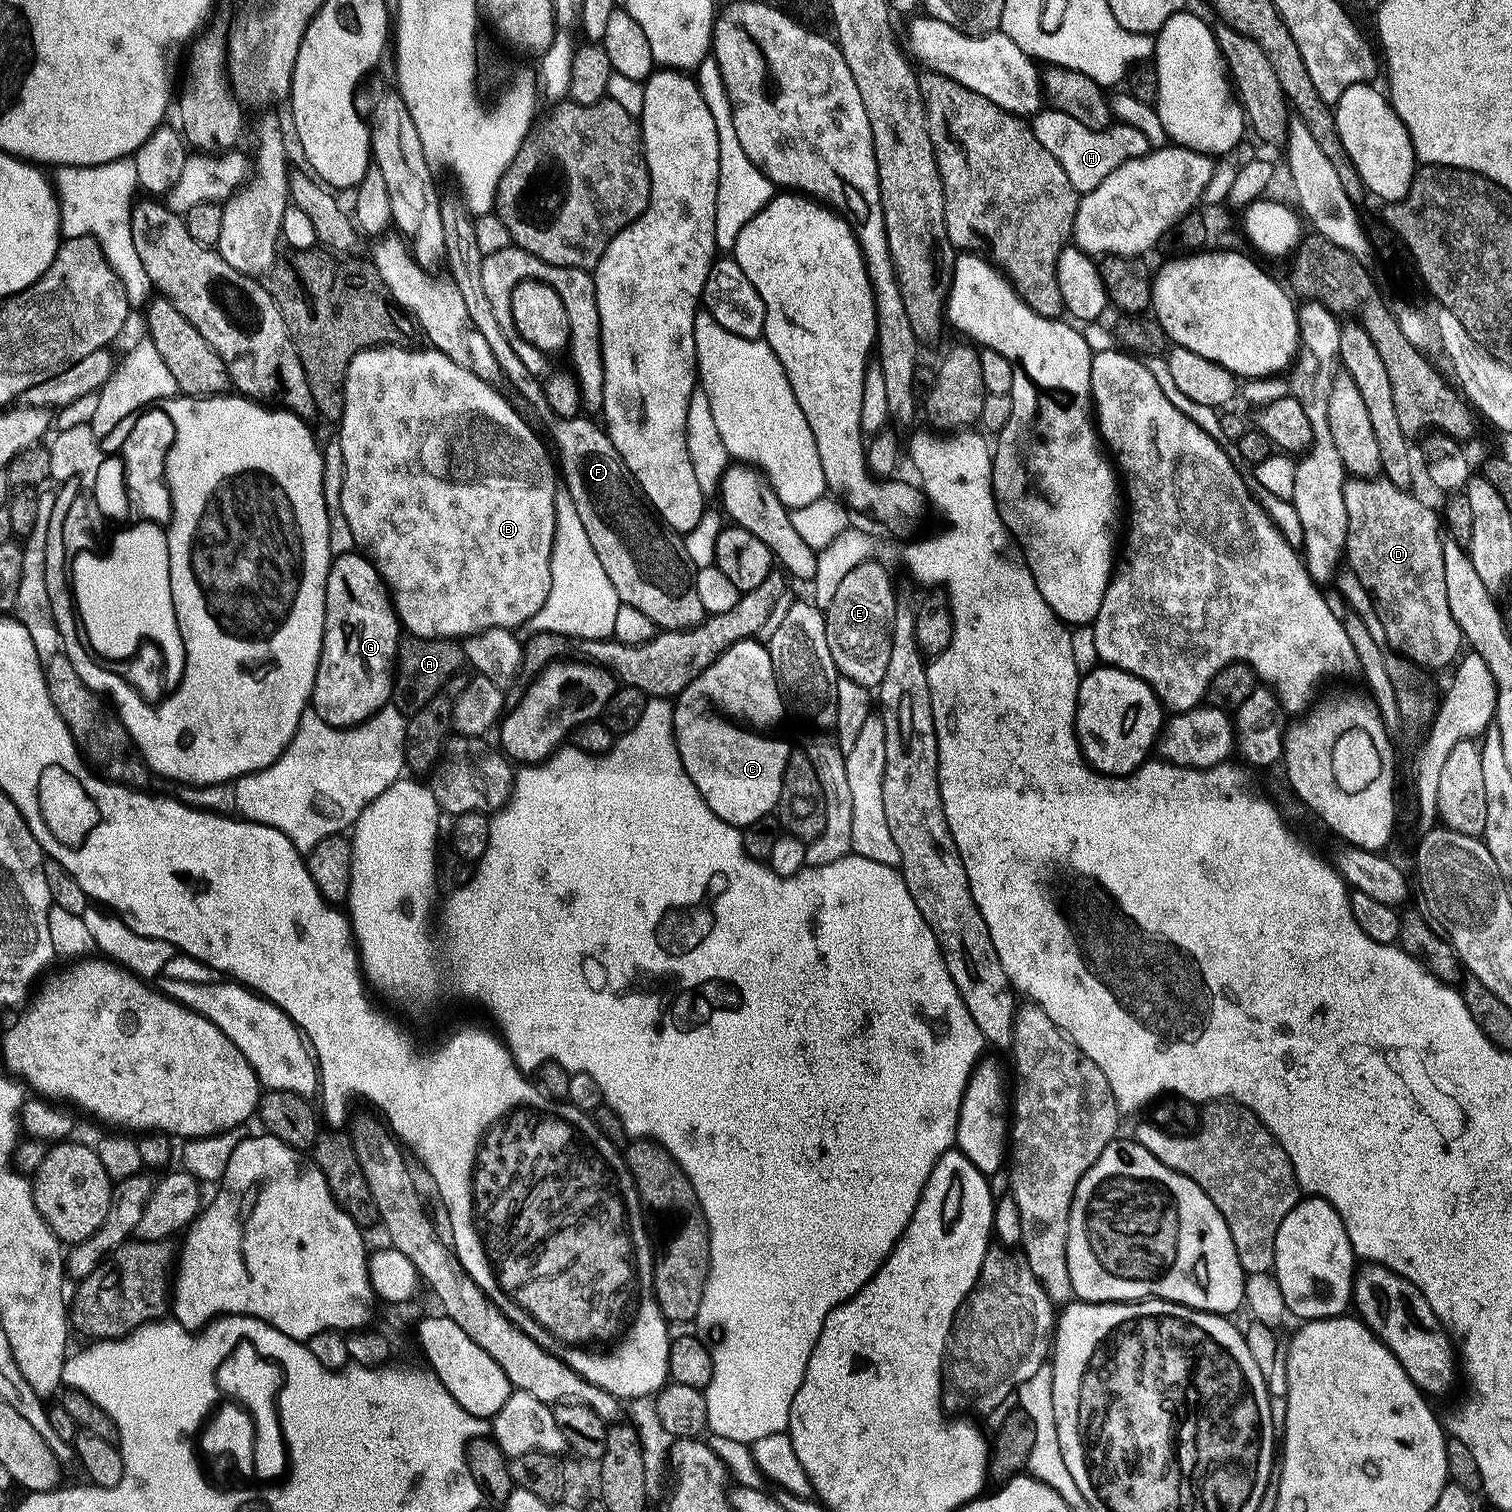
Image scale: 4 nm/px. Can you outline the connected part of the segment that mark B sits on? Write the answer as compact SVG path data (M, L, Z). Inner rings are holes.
M385 346L364 349L364 351L357 354L354 358L354 362L350 364L350 370L348 371L348 377L346 378L346 386L344 387L344 419L339 421L338 424L338 428L340 428L338 443L342 446L344 465L346 466L344 489L342 490L342 510L346 510L346 522L350 522L350 530L354 530L354 542L356 543L357 549L372 561L373 566L378 570L378 574L382 577L384 583L387 584L392 602L396 605L396 614L400 617L400 623L409 633L411 633L411 635L421 636L427 640L454 640L460 642L467 637L477 636L479 632L489 632L495 628L506 628L509 630L520 628L524 623L530 622L530 620L542 610L542 606L546 605L546 600L550 597L551 558L555 546L556 530L555 506L556 494L558 491L558 468L554 463L553 455L551 458L548 454L549 445L547 443L544 445L543 442L540 441L539 434L536 433L514 409L512 409L511 402L503 396L503 391L501 391L499 387L492 387L480 378L475 377L474 374L468 370L464 370L458 366L457 363L452 362L450 358L442 352L437 352L435 350L427 350L428 352L411 352L410 349L402 347L403 346ZM478 416L492 416L492 442L490 442L490 446L492 446L492 456L488 456L488 458L482 456L482 466L476 466L476 464L478 464L478 456L476 456L478 448L476 448L476 446L480 444L478 436L476 436L476 434L474 434L474 436L472 436L472 434L464 436L464 430L468 430L472 418L478 418ZM454 452L460 454L460 456L458 456L458 458L462 458L460 462L454 460Z

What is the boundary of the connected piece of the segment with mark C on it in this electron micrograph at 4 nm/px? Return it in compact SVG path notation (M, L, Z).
M768 651L760 652L760 656L744 656L740 660L740 664L732 664L727 668L726 663L715 663L704 674L702 674L693 684L678 697L678 703L675 705L676 717L674 718L674 726L676 727L676 745L680 751L680 757L684 763L684 768L688 772L689 778L694 782L694 786L702 794L702 798L706 802L706 806L710 806L710 810L714 810L716 817L722 822L726 822L732 828L747 830L751 824L756 824L759 820L764 820L768 815L775 813L780 807L780 799L782 798L782 790L784 789L784 775L786 774L786 766L790 755L790 747L780 736L768 736L783 720L786 720L786 705L784 696L779 693L778 684L774 678L774 667L771 666L771 658Z

